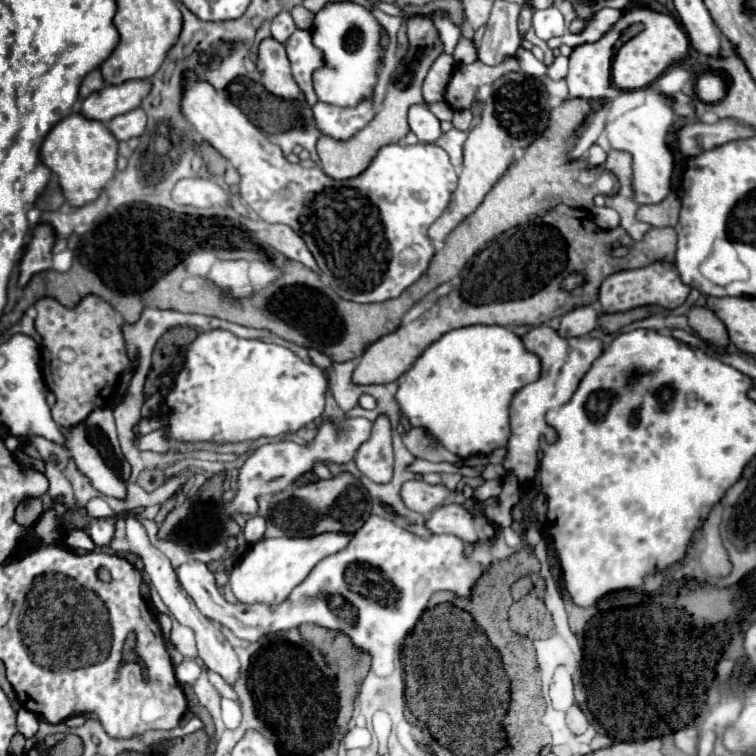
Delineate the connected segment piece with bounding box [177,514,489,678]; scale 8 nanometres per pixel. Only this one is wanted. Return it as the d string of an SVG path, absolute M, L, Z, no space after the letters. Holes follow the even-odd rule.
M371 514L345 550L321 560L289 594L289 598L273 610L269 604L229 604L217 590L215 578L203 562L183 564L177 568L177 576L185 592L207 618L227 626L243 640L257 642L263 636L289 632L305 622L325 626L347 634L357 648L371 654L371 670L378 677L390 678L392 674L403 675L401 667L399 673L393 671L398 668L393 667L393 663L397 663L395 656L427 608L429 598L439 590L449 590L455 596L471 598L477 580L487 570L487 566L465 558L465 544L453 534L433 534L429 538L421 538L383 516ZM335 596L341 596L353 606L353 620L339 618L331 608L331 598Z

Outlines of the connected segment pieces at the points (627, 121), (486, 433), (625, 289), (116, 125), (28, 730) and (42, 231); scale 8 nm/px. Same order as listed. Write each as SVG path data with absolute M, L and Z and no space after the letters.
M651 84L644 88L623 92L612 101L612 120L605 126L605 134L609 144L617 150L627 150L633 156L633 200L637 204L659 204L671 186L673 174L673 154L667 146L667 132L673 124L673 98L659 90L659 86Z
M465 326L447 332L437 342L433 342L399 378L397 402L401 406L401 414L409 418L411 426L421 426L431 432L431 436L445 446L449 452L459 458L469 458L477 454L491 454L493 450L507 444L511 436L509 426L509 404L515 392L523 386L535 382L541 374L539 356L529 352L523 346L523 340L505 326Z
M657 262L645 268L637 268L637 270L621 270L615 272L611 276L607 276L601 284L601 294L599 294L599 304L601 304L601 312L603 314L613 314L613 312L627 312L631 308L637 306L663 306L667 310L673 310L677 306L681 306L687 296L689 296L691 288L687 284L681 282L679 272L673 264L669 262Z
M135 108L127 114L121 114L117 118L113 118L111 122L107 122L107 128L113 132L113 136L117 140L129 140L135 136L141 136L145 132L145 124L147 124L147 116L141 108Z
M21 708L21 710L17 712L17 730L19 730L25 738L33 738L35 732L39 730L39 718L37 718L33 712L29 712L27 708Z
M43 222L33 226L31 240L19 266L19 286L25 286L33 274L53 268L53 252L51 252L53 246L55 246L53 226Z

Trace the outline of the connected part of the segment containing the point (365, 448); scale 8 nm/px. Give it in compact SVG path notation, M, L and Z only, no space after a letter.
M379 416L373 422L371 438L359 446L355 456L357 468L363 476L377 484L385 484L393 476L393 446L391 446L391 422L387 416Z

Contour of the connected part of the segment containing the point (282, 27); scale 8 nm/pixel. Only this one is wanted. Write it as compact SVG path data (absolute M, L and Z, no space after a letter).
M281 12L281 14L275 16L273 22L271 22L271 34L273 34L273 38L275 38L277 42L281 42L281 44L285 44L295 30L297 30L297 28L295 28L293 18L291 18L289 12Z

